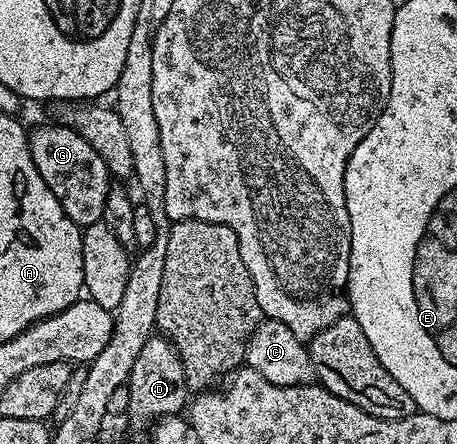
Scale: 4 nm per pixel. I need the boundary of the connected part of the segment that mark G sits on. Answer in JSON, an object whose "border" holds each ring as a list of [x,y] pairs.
{"border":[[[62,124],[39,126],[27,135],[29,152],[41,180],[49,184],[49,192],[57,196],[61,208],[80,226],[86,228],[95,222],[102,222],[105,212],[105,196],[109,196],[113,176],[108,172],[105,160],[75,130]]]}

